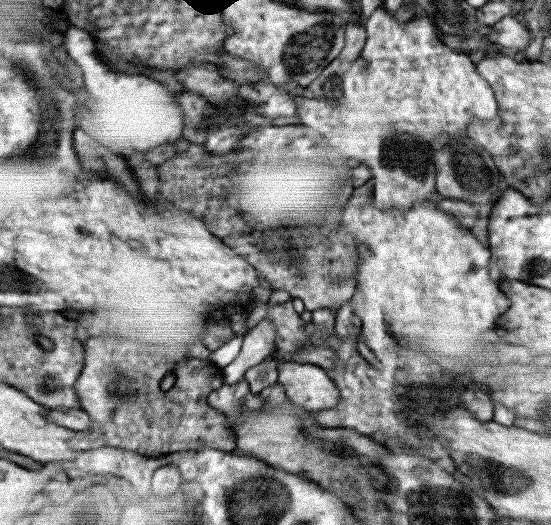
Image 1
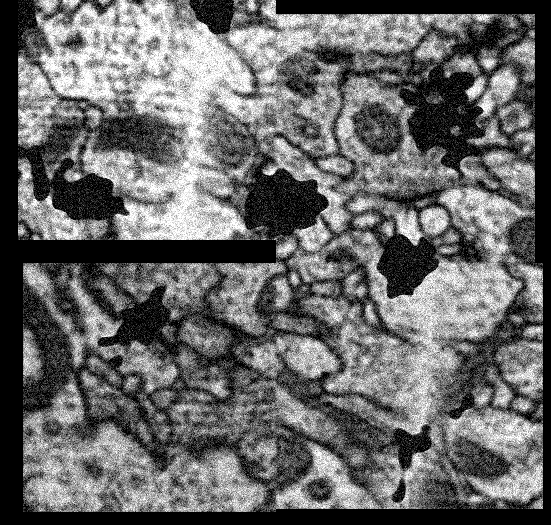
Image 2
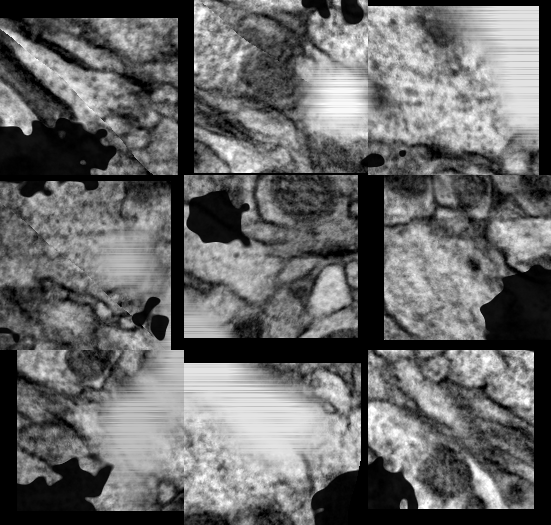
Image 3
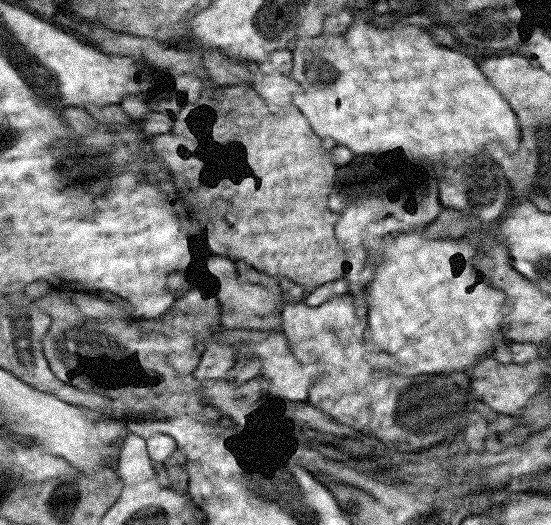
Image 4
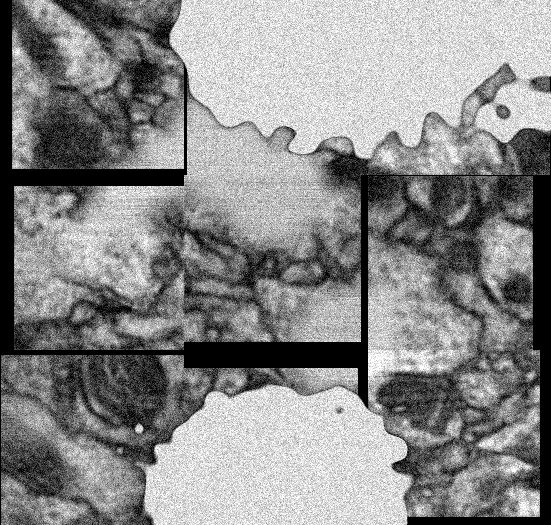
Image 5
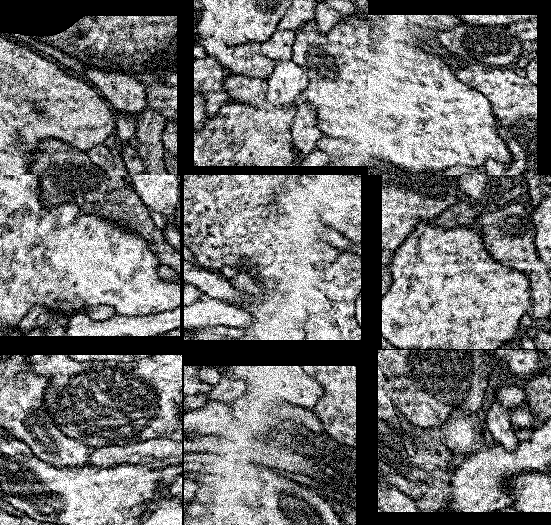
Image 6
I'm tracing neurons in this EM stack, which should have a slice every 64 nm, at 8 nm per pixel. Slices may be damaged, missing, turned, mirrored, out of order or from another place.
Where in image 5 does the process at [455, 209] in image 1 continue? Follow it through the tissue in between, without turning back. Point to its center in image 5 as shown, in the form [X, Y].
[414, 228]

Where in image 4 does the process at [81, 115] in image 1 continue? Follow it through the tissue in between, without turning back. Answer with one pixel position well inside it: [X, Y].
[105, 113]

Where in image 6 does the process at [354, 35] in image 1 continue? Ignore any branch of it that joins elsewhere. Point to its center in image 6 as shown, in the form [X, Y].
[304, 8]

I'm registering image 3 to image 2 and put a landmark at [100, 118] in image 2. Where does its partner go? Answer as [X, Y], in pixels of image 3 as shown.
[174, 488]

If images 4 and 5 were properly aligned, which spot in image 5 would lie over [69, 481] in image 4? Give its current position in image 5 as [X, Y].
[89, 523]

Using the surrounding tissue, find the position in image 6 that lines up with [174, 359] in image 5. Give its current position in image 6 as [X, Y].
[169, 378]

